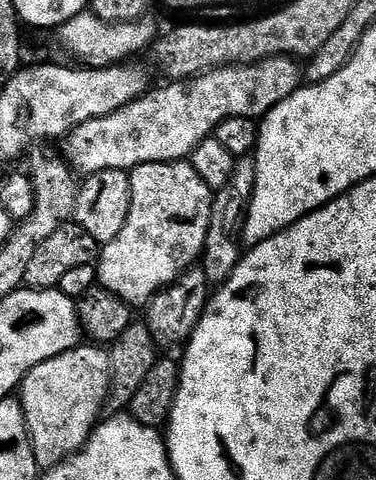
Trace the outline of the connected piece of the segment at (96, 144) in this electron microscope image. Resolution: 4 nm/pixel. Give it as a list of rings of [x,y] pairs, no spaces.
[[[275,56],[272,58],[266,58],[258,60],[256,64],[246,64],[244,66],[226,66],[224,68],[218,68],[211,72],[206,72],[200,76],[192,77],[188,80],[182,80],[180,82],[169,82],[166,83],[166,88],[161,88],[158,92],[152,92],[152,90],[146,91],[140,98],[133,99],[127,106],[123,106],[118,112],[113,112],[109,116],[103,118],[95,118],[94,120],[88,120],[83,122],[79,127],[74,128],[72,132],[68,133],[67,139],[64,141],[65,144],[65,156],[63,160],[66,165],[74,173],[77,174],[92,174],[95,172],[102,172],[103,170],[119,170],[120,172],[129,172],[134,168],[143,166],[144,164],[166,164],[172,160],[184,160],[192,157],[196,153],[198,146],[204,140],[210,139],[216,133],[217,128],[227,118],[251,118],[257,120],[266,116],[271,109],[275,107],[279,102],[283,102],[287,99],[290,94],[296,92],[299,85],[303,80],[303,72],[300,67],[296,68],[292,59]]]

